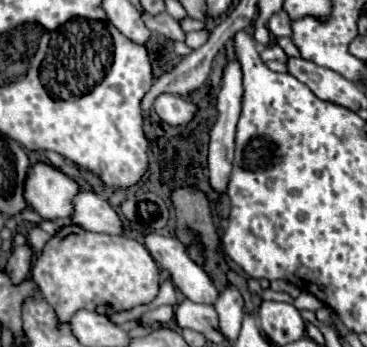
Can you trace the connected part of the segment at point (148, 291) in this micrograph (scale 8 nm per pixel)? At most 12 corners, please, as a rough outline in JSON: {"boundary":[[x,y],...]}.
{"boundary":[[70,224],[30,280],[68,322],[152,302],[160,272],[140,242]]}

